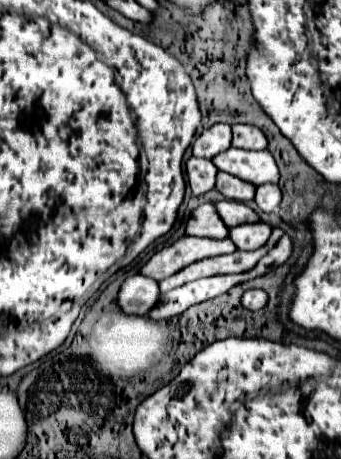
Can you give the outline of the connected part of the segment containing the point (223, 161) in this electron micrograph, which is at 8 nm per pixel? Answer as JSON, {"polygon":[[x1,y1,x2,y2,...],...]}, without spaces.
{"polygon":[[227,149,211,159,219,171,231,173,247,183,263,185,277,183,279,171,273,155,265,151,245,151,245,149]]}

